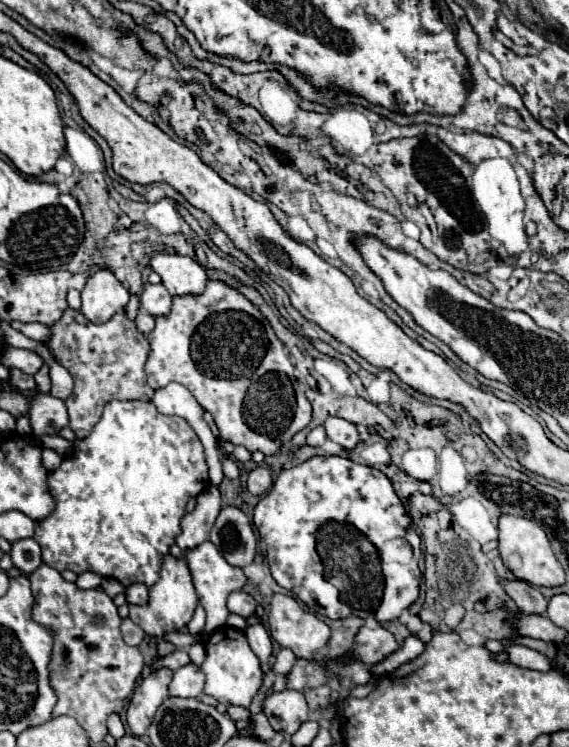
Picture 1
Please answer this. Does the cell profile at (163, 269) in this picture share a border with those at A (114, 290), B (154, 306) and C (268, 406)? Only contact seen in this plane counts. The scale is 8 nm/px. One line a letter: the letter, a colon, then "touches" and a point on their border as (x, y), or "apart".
A: apart
B: touches (166, 289)
C: touches (191, 293)

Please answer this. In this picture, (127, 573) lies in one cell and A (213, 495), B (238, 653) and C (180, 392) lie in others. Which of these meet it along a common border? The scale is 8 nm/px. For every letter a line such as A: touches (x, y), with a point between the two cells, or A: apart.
A: touches (180, 527)
B: apart
C: touches (193, 430)

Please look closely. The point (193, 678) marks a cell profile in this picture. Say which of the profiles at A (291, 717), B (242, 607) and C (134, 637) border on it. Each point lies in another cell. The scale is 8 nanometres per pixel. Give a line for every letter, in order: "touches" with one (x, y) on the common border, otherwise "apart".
A: apart
B: apart
C: apart

